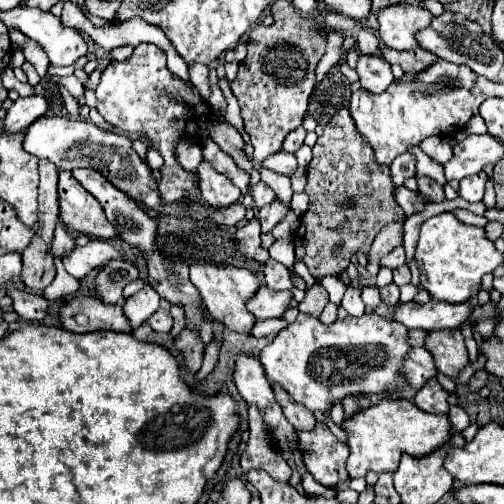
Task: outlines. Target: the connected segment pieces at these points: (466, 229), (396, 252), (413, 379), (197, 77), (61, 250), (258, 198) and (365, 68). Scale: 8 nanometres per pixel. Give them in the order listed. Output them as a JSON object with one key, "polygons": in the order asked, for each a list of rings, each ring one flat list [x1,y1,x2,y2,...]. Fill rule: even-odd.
{"polygons":[[[451,212,431,216,421,224,415,262,425,276,423,288,433,300,445,302,465,302,477,296,481,288,481,278,503,264,503,254,499,254,491,240,487,240,485,230,479,226,467,226,457,220]],[[403,246,393,248,393,252,389,252,387,256,383,256,383,258,379,260,379,266,391,268,391,270,395,270,395,268,399,268,399,266,403,266,403,264,405,264,405,250,403,250]],[[411,348,409,356,405,356,405,364,401,366,405,372,405,378,413,388,423,388,423,384,435,376,437,368,433,362,433,356,425,348]],[[193,64,193,68,189,68,191,74,191,82,197,90,201,90,201,96,209,98,211,94,211,86,209,86,209,74,207,74,207,66,203,64]],[[57,226,51,248,53,248,53,256,65,258,65,256,71,254,71,250,75,248,75,240,73,240,73,236,69,236,69,234,63,230,63,226]],[[263,182,251,186,251,196,253,196,253,202,257,208,263,208,265,204,271,204,275,200,275,192]],[[361,54,357,60,355,72,359,74,363,90,373,94,381,94,395,80,391,74,391,66,379,54,373,54,373,56]]]}

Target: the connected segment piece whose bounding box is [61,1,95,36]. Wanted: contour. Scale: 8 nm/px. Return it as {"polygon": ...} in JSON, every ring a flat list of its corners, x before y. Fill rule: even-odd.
{"polygon":[[67,1,63,4,61,22,64,26,77,28,77,30,81,32,87,32,89,36,95,32,95,26,85,17,79,6,71,1]]}

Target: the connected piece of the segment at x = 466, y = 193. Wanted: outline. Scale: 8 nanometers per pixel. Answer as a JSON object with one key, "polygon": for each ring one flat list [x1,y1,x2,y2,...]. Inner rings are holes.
{"polygon":[[479,172,475,176,467,176,461,180,461,190,459,196,467,202,481,202,487,182,487,174]]}

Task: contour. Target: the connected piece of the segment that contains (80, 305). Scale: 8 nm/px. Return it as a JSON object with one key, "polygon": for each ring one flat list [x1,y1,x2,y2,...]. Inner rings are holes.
{"polygon":[[75,296,59,312,65,330,75,334,113,330,113,332,133,332,129,320,125,320,123,308,117,304,103,304,99,298]]}

